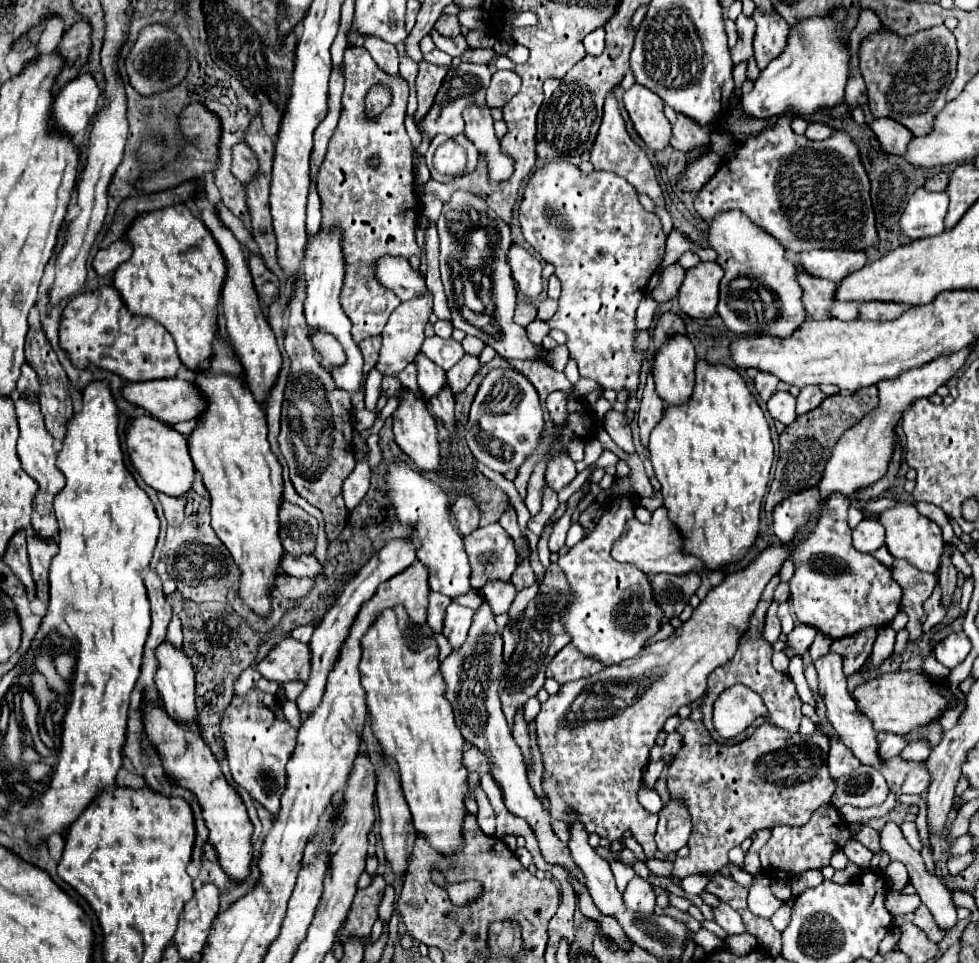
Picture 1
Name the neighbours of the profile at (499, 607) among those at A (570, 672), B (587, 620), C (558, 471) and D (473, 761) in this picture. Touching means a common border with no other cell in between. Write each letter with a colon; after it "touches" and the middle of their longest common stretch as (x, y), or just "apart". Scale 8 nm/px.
A: apart
B: apart
C: apart
D: apart

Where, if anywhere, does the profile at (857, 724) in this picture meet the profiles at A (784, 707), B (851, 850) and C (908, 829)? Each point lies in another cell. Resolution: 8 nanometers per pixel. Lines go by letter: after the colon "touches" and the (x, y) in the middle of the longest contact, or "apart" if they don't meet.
A: apart
B: apart
C: apart

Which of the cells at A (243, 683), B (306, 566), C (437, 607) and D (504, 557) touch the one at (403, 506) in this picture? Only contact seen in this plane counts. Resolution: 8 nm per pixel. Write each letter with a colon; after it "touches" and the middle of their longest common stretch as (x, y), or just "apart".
A: apart
B: apart
C: touches (442, 594)
D: touches (467, 560)

